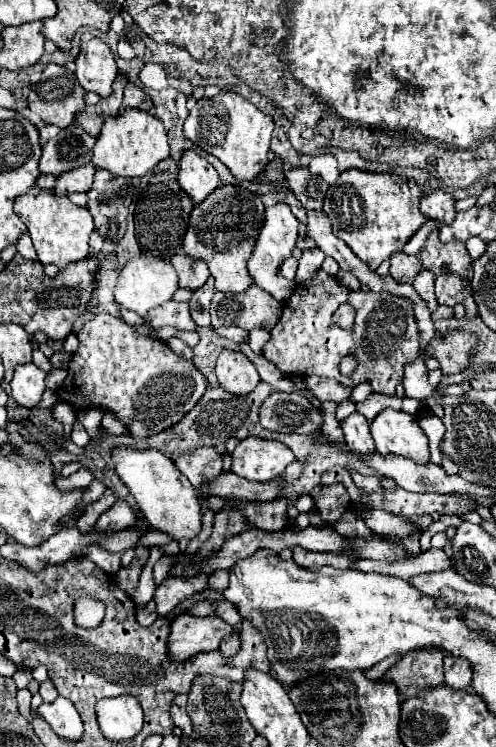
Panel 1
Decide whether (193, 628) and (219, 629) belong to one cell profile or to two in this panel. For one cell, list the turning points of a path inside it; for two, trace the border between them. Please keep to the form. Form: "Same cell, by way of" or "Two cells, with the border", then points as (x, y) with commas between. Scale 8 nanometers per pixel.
Same cell, by way of (207, 626)

